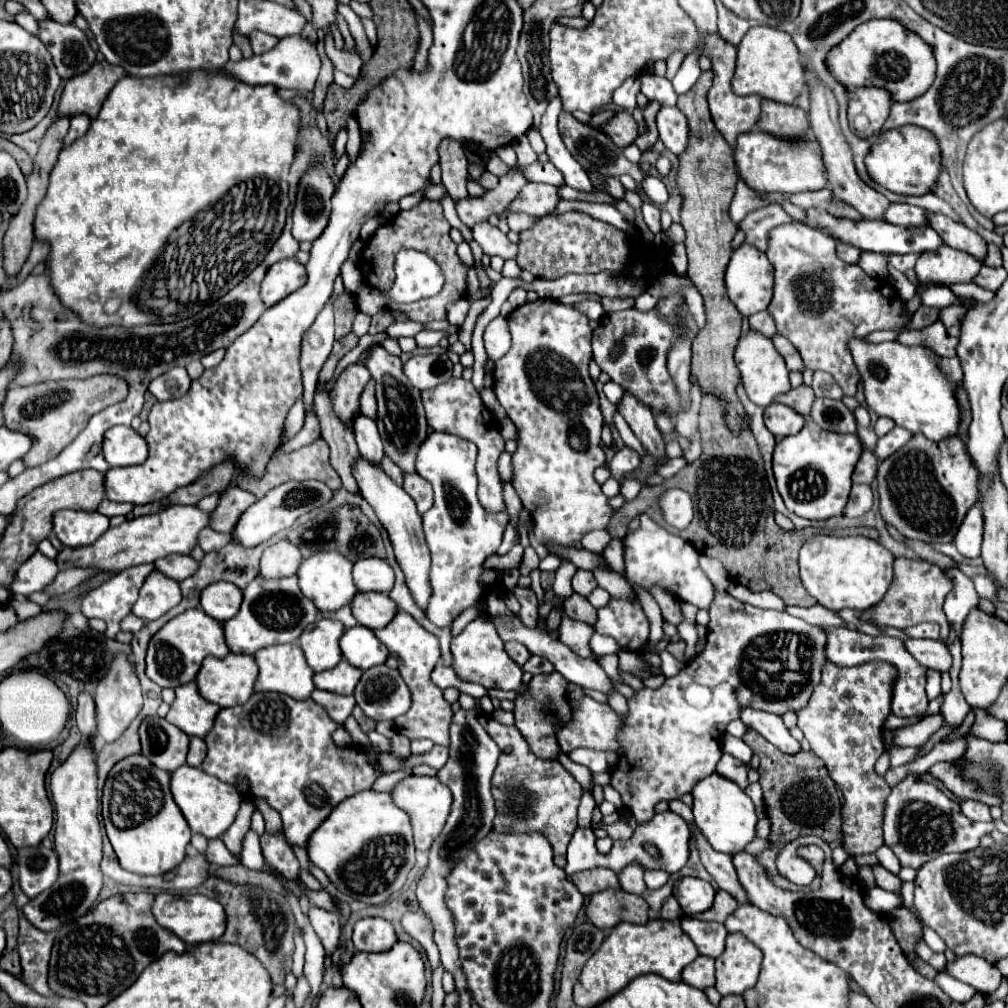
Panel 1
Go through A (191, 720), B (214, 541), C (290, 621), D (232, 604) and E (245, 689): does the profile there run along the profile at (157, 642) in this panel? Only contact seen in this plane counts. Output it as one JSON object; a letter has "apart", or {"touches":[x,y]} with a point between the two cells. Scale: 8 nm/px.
{"A":{"touches":[184,684]},"B":"apart","C":{"touches":[224,638]},"D":{"touches":[209,615]},"E":{"touches":[208,656]}}

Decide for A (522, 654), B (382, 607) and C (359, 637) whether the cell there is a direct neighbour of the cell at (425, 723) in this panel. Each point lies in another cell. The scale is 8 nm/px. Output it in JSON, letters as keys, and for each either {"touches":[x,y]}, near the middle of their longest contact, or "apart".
{"A":"apart","B":{"touches":[388,622]},"C":{"touches":[382,642]}}

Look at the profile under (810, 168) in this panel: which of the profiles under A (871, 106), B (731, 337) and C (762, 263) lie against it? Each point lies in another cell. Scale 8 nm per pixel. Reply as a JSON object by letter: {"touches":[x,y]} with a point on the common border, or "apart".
{"A":"apart","B":{"touches":[735,164]},"C":"apart"}

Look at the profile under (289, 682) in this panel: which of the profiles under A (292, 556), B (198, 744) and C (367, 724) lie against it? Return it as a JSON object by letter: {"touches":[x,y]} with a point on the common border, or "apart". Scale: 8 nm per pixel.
{"A":"apart","B":"apart","C":"apart"}

